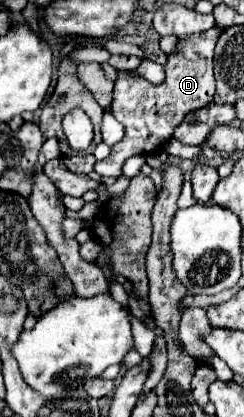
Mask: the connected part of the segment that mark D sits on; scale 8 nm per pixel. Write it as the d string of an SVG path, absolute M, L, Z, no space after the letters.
M212 28L208 32L182 38L178 52L168 56L168 62L164 66L166 78L162 84L152 84L146 78L130 78L130 72L118 72L118 80L114 86L114 100L110 108L114 118L124 124L124 138L112 146L108 158L96 162L94 172L98 176L120 176L126 158L136 154L148 156L162 152L164 144L172 138L182 118L188 112L198 110L212 102L214 96L212 58L220 32L222 32L220 28Z

